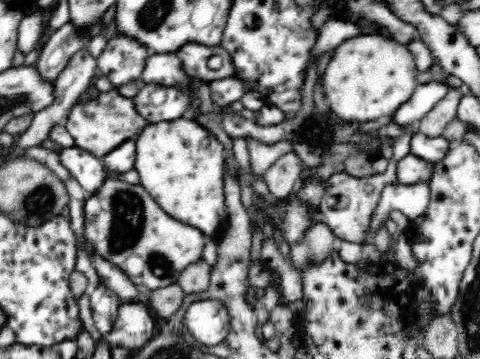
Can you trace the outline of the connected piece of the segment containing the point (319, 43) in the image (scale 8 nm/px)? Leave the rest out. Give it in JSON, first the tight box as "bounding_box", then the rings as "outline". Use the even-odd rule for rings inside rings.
{"bounding_box":[311,20,362,64],"outline":[[[330,20],[326,22],[322,28],[319,28],[320,34],[318,35],[315,47],[311,52],[311,62],[314,64],[314,56],[316,54],[324,54],[332,48],[336,48],[338,44],[342,44],[342,40],[352,38],[352,36],[362,35],[362,28],[358,24],[352,22],[340,22],[340,20]]]}

